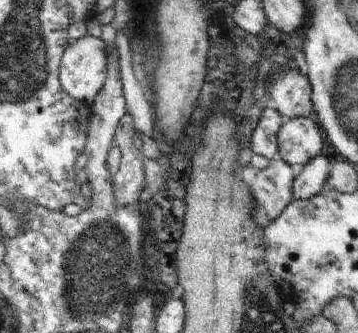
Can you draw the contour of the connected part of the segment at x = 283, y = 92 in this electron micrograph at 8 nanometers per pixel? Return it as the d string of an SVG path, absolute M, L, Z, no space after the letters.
M300 71L287 72L273 84L271 96L276 112L285 120L300 117L313 118L311 101L312 87L309 80Z

